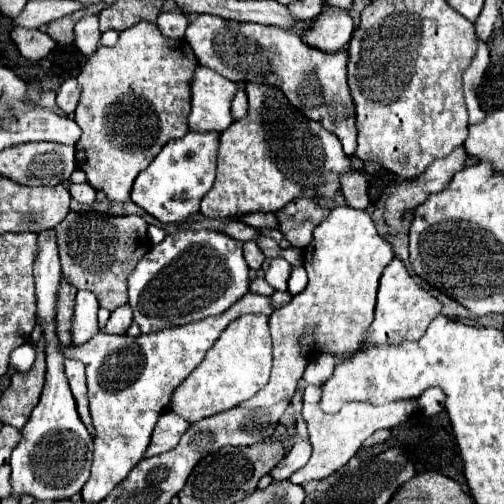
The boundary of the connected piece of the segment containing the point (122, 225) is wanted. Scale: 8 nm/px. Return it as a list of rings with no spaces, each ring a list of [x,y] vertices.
[[[68,212],[54,230],[64,280],[78,290],[86,288],[94,292],[100,306],[110,312],[124,306],[128,302],[128,276],[152,246],[146,220],[136,214],[108,216],[102,212]]]

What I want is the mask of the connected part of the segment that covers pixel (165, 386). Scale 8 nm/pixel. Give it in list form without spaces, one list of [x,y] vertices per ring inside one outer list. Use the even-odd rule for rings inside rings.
[[[246,292],[226,312],[194,324],[160,330],[154,334],[140,334],[136,338],[126,334],[98,332],[86,344],[62,348],[70,358],[86,364],[90,414],[94,420],[94,462],[92,474],[82,488],[82,500],[100,502],[118,486],[128,472],[144,458],[150,444],[154,424],[162,412],[168,410],[170,396],[176,386],[202,362],[206,352],[214,346],[222,330],[244,314],[272,314],[270,298]]]

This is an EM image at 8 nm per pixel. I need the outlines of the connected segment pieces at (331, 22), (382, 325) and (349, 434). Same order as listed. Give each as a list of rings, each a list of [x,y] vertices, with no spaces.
[[[324,6],[324,12],[318,14],[316,22],[312,24],[310,32],[304,32],[304,42],[324,52],[336,52],[338,48],[346,48],[352,36],[352,18],[348,12],[340,8]]]
[[[394,256],[394,260],[384,268],[384,274],[380,278],[380,288],[378,288],[378,304],[376,304],[376,314],[374,322],[370,326],[370,336],[366,338],[368,344],[398,344],[404,340],[420,340],[422,334],[426,332],[428,324],[440,316],[442,302],[436,300],[430,292],[422,290],[416,280],[410,276],[406,266],[402,264],[400,258]]]
[[[308,385],[304,389],[302,415],[308,424],[309,441],[314,450],[312,450],[308,464],[290,476],[290,482],[294,482],[294,484],[328,478],[330,474],[340,470],[352,456],[356,456],[356,452],[360,450],[362,442],[368,436],[372,436],[376,430],[394,428],[394,426],[406,422],[408,416],[416,410],[416,400],[400,400],[400,402],[390,402],[390,404],[382,404],[382,406],[354,402],[354,404],[346,404],[338,414],[326,416],[318,408],[318,400],[321,395],[321,386]]]

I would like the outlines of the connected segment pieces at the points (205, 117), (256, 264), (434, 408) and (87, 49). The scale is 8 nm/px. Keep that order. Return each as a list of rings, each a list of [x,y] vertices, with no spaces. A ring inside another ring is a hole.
[[[198,66],[192,80],[192,112],[190,112],[190,130],[208,132],[226,130],[234,118],[230,114],[232,96],[238,92],[238,86],[206,66]]]
[[[244,242],[244,258],[246,258],[246,262],[248,262],[248,266],[250,266],[252,270],[262,268],[264,254],[262,254],[262,250],[258,248],[256,242]]]
[[[428,388],[418,398],[418,406],[424,410],[426,416],[434,416],[434,414],[442,412],[444,410],[444,402],[446,402],[446,394],[440,388]]]
[[[86,16],[76,24],[76,40],[74,44],[84,56],[90,56],[98,44],[100,44],[100,28],[98,28],[98,18],[96,16]]]

